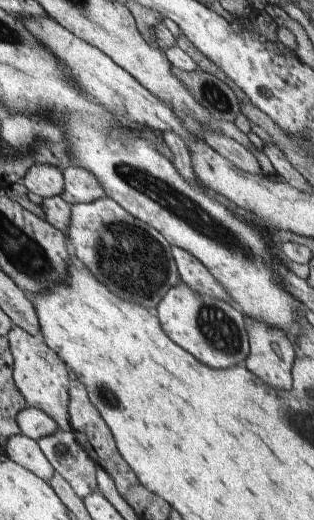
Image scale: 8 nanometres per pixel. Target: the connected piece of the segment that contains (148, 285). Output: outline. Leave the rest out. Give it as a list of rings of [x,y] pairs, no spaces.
[[[105,197],[88,204],[73,204],[71,211],[67,237],[73,239],[77,261],[91,271],[100,283],[116,296],[125,301],[140,304],[147,309],[155,308],[167,294],[168,289],[174,288],[182,281],[171,253],[170,243],[148,223],[125,211],[114,199]]]

